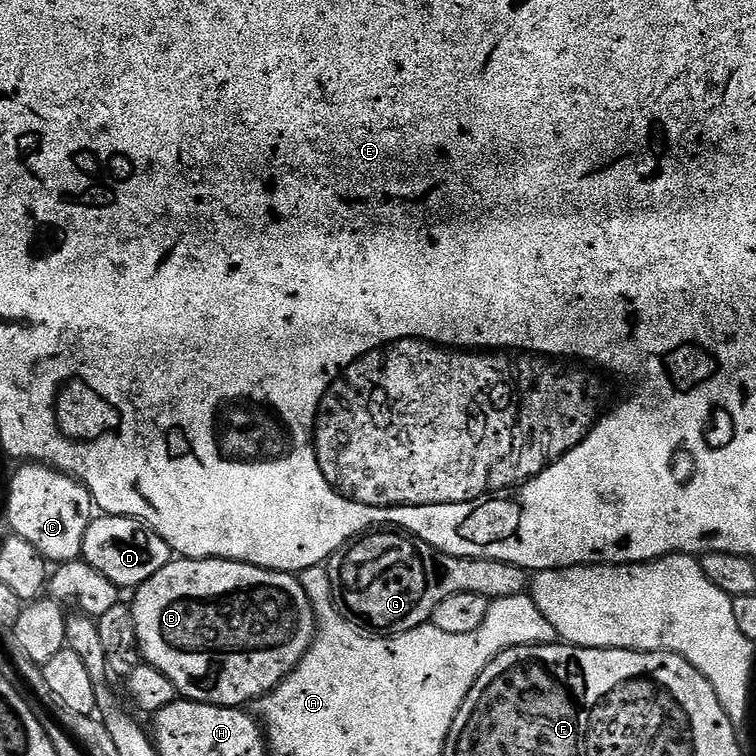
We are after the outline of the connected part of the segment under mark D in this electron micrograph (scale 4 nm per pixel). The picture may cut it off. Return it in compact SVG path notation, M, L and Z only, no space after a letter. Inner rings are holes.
M97 515L86 530L82 558L98 574L110 578L121 590L135 590L174 559L172 547L159 534L133 516Z

